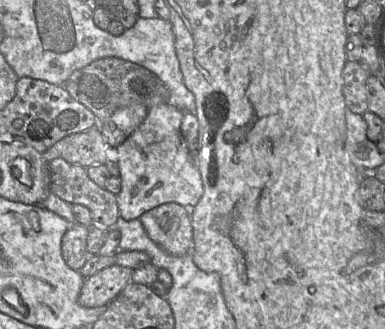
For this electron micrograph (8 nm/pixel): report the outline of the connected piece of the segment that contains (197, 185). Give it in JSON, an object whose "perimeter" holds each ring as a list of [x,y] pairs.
{"perimeter":[[[169,103],[148,108],[147,116],[140,126],[122,144],[108,148],[108,160],[118,162],[120,169],[121,191],[116,196],[119,216],[125,220],[139,219],[143,213],[169,202],[178,203],[191,212],[201,199],[204,191],[202,177],[181,134],[183,114]]]}

